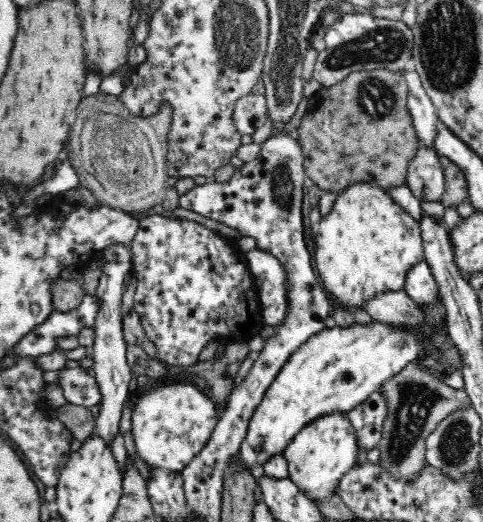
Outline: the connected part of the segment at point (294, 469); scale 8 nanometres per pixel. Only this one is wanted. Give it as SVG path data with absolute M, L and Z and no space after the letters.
M333 410L331 414L321 414L319 418L313 418L313 422L301 426L301 430L297 430L296 436L285 446L283 453L288 462L288 477L309 498L325 500L335 494L335 486L341 476L357 463L359 449L348 412Z

